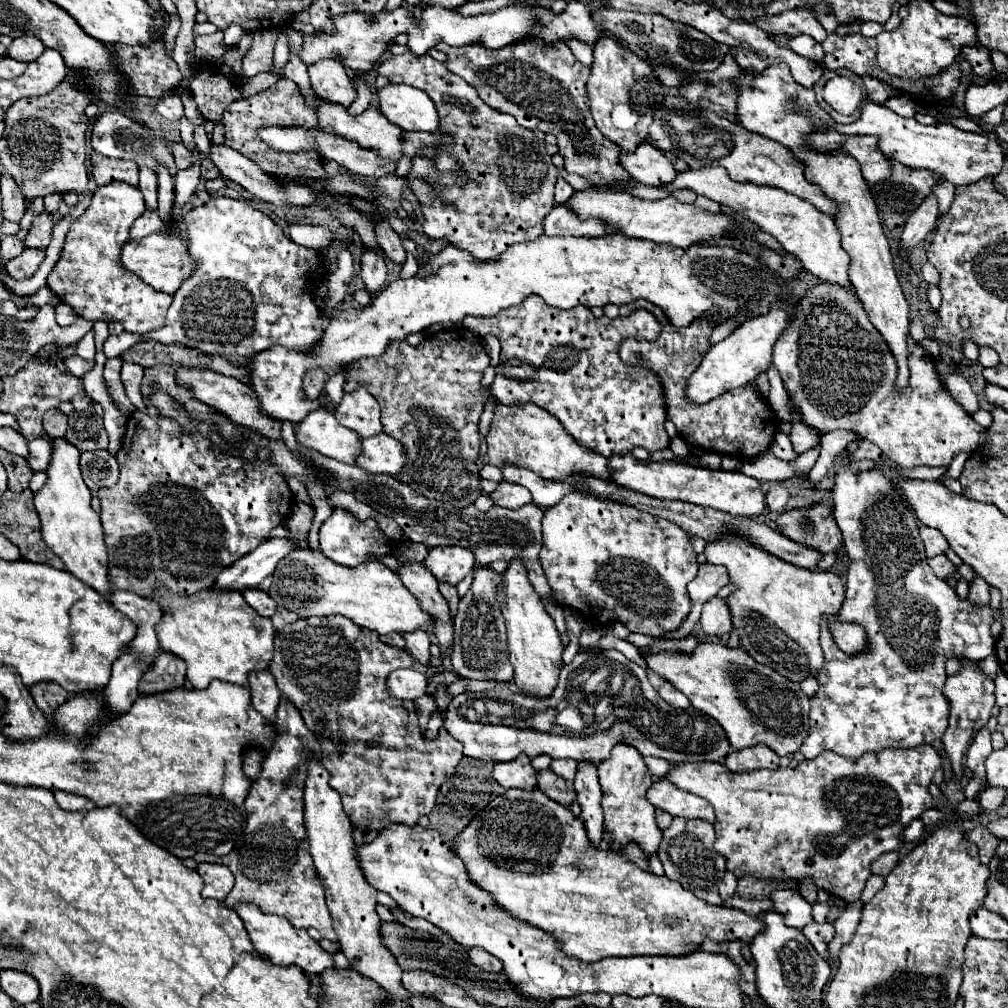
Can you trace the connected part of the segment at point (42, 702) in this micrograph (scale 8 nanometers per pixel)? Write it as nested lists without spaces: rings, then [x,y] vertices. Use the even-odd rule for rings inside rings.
[[[40,682],[36,686],[30,688],[30,694],[36,702],[36,706],[46,714],[52,716],[56,712],[58,706],[62,706],[68,700],[68,692],[62,690],[60,686],[56,686],[54,682]]]

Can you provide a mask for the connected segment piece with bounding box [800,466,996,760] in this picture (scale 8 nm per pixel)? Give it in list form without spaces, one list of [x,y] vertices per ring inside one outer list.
[[[844,466],[836,474],[832,490],[834,518],[844,534],[844,548],[850,558],[846,600],[840,608],[838,620],[864,626],[870,644],[868,652],[848,656],[832,642],[826,628],[828,622],[822,622],[820,642],[824,650],[824,668],[818,674],[820,690],[810,700],[810,734],[800,748],[806,760],[816,758],[824,750],[858,758],[866,752],[884,748],[914,748],[940,740],[948,726],[948,702],[944,702],[942,696],[946,680],[944,662],[954,656],[984,660],[996,650],[996,640],[990,634],[990,606],[972,606],[968,600],[960,600],[944,580],[932,574],[932,568],[926,562],[918,562],[918,548],[924,548],[918,534],[918,518],[892,488],[894,486],[888,476],[878,468],[854,474]]]

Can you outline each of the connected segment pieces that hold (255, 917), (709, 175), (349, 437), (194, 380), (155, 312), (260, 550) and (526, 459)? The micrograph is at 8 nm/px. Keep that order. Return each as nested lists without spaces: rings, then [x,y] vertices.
[[[240,904],[236,908],[236,914],[242,918],[254,948],[260,954],[268,956],[274,964],[278,964],[278,966],[298,966],[308,974],[320,974],[326,968],[334,968],[332,954],[328,954],[316,940],[312,940],[306,930],[298,930],[292,924],[288,924],[286,918],[280,918],[280,916],[274,916],[274,914],[272,916],[262,914],[260,910],[256,910],[256,906],[250,906],[250,904]]]
[[[704,168],[704,170],[688,170],[678,172],[672,186],[664,186],[664,190],[678,190],[678,188],[690,188],[696,194],[708,196],[710,200],[734,210],[736,214],[748,218],[750,222],[758,224],[764,232],[772,234],[788,254],[794,254],[802,266],[822,282],[832,282],[840,286],[850,286],[848,280],[848,254],[844,254],[840,246],[840,234],[836,234],[836,226],[828,214],[822,214],[818,208],[814,208],[810,202],[788,194],[778,188],[770,186],[756,186],[756,184],[742,184],[732,182],[728,174],[720,168]]]
[[[326,408],[308,414],[306,420],[296,426],[296,440],[300,446],[310,446],[344,464],[356,464],[356,458],[362,452],[360,436],[354,430],[340,426]]]
[[[178,370],[178,382],[192,388],[194,396],[200,398],[204,404],[208,404],[216,410],[222,410],[222,414],[226,414],[238,426],[244,426],[244,428],[268,438],[268,440],[282,438],[282,420],[270,418],[268,414],[260,412],[260,400],[256,396],[256,392],[252,388],[244,386],[242,382],[238,382],[236,378],[212,374],[212,370]]]
[[[112,182],[94,192],[90,208],[72,222],[58,262],[46,278],[48,288],[86,320],[120,322],[126,332],[148,334],[164,326],[172,296],[156,292],[120,262],[122,246],[130,240],[130,228],[146,210],[138,188]]]
[[[292,534],[284,538],[270,538],[252,550],[252,554],[236,560],[236,566],[222,570],[214,586],[222,590],[244,590],[246,586],[258,586],[266,576],[274,572],[276,564],[296,548],[296,538]]]
[[[498,402],[486,442],[488,442],[490,464],[494,464],[498,468],[504,462],[508,462],[508,464],[532,470],[546,480],[564,480],[564,478],[576,480],[576,478],[580,478],[582,472],[588,476],[594,476],[594,478],[610,480],[608,458],[580,446],[570,434],[566,434],[562,430],[560,422],[556,422],[556,418],[552,418],[552,414],[548,414],[546,410],[540,410],[532,404],[506,406],[506,404]]]

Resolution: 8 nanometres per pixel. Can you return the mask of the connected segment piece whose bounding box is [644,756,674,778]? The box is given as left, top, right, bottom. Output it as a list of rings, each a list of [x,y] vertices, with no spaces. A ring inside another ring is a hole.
[[[648,756],[648,758],[644,758],[644,764],[648,766],[648,770],[650,770],[650,774],[654,774],[654,776],[664,776],[674,764],[672,762],[664,762],[662,758],[652,758],[652,756]]]

